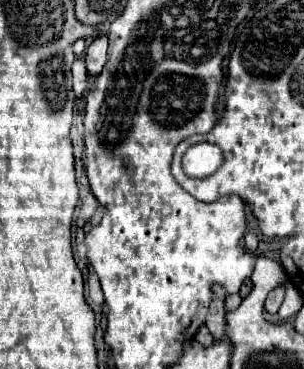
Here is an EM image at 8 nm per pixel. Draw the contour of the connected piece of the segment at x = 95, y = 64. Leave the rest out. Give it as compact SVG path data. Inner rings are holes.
M99 35L85 51L85 63L87 63L87 73L97 77L107 61L107 35Z

